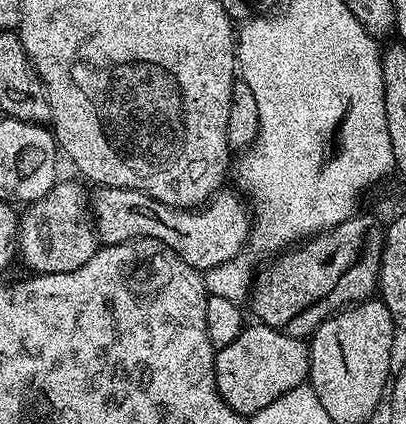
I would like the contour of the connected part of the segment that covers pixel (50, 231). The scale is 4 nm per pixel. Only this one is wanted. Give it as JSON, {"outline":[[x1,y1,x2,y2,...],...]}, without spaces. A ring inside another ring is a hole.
{"outline":[[56,180,55,186,50,189,46,197,30,202,27,210,19,213,19,239,17,253,28,265,32,274,41,273,64,273,65,271,77,271,77,267,85,267,89,259,101,248,99,234,95,232,94,220,89,216,88,206,83,205,83,189,78,185,80,182]]}

